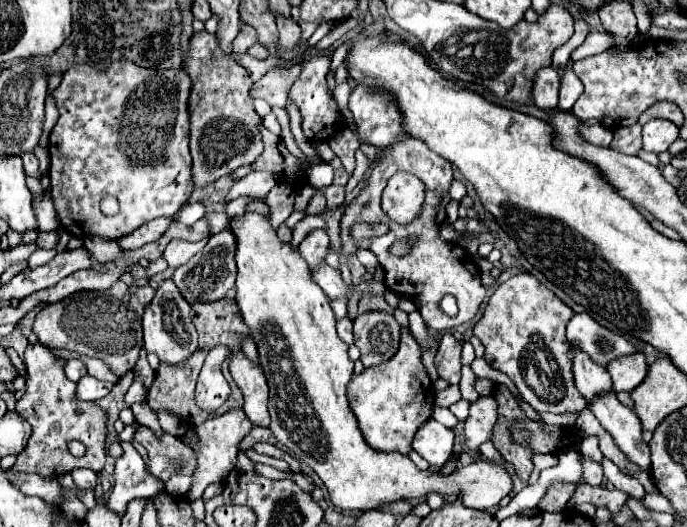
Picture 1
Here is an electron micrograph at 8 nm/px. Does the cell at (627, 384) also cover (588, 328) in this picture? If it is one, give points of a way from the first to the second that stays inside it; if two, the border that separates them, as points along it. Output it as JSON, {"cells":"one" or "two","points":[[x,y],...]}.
{"cells":"two","points":[[607,368],[609,366],[609,363],[612,363],[615,359],[624,358],[624,356],[632,355],[634,352],[637,351]]}

